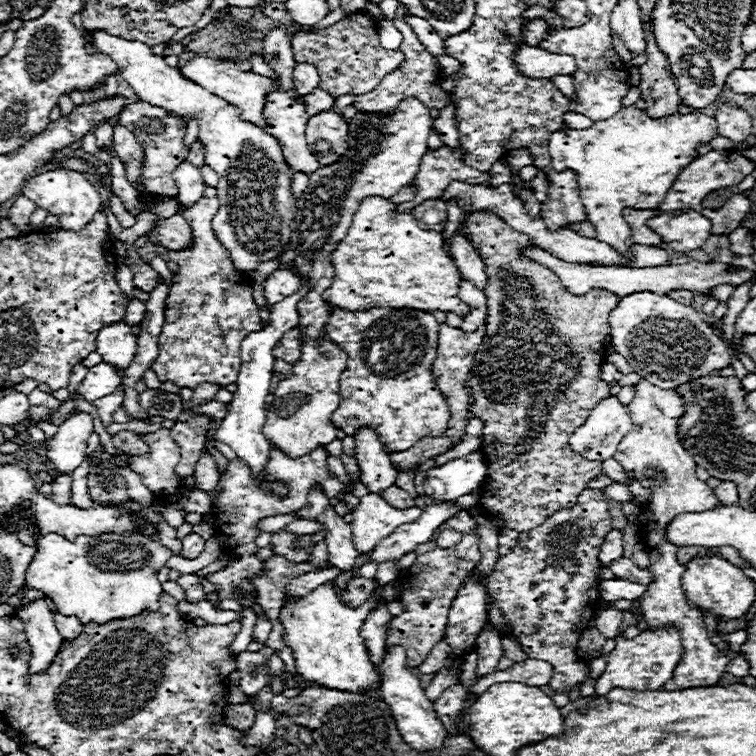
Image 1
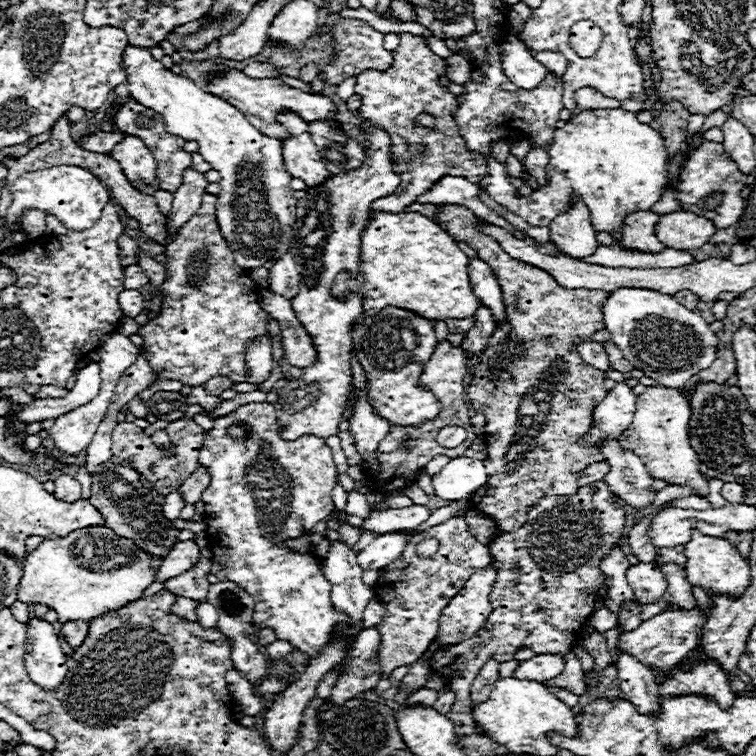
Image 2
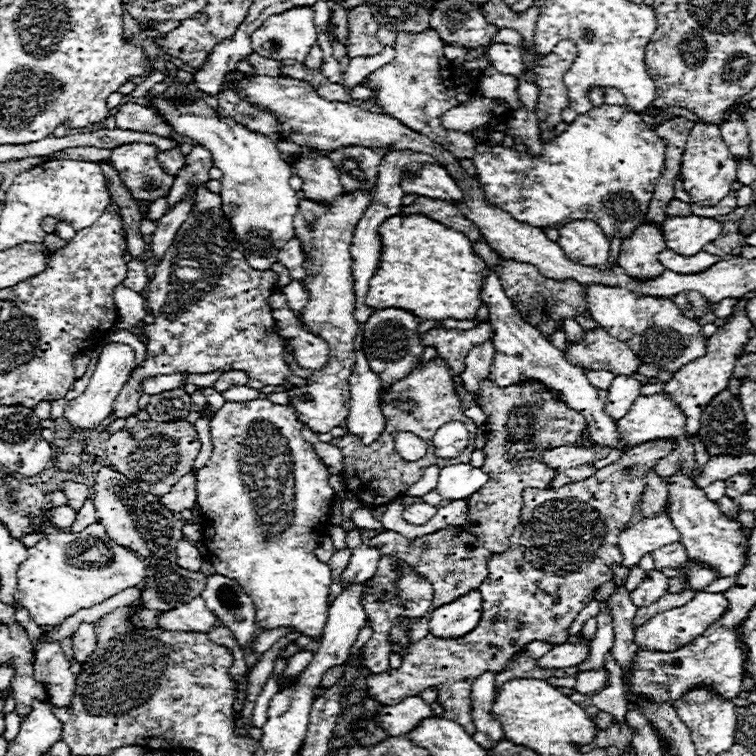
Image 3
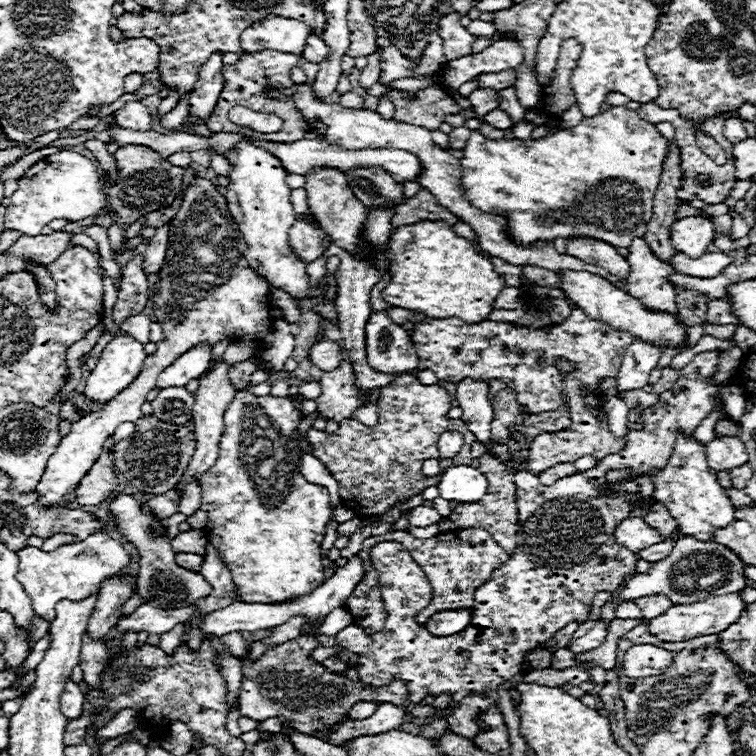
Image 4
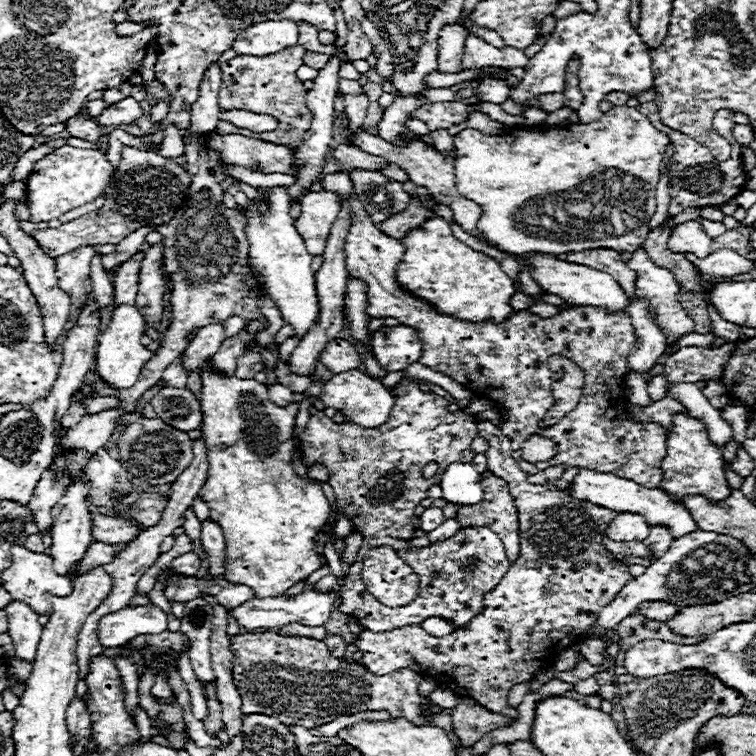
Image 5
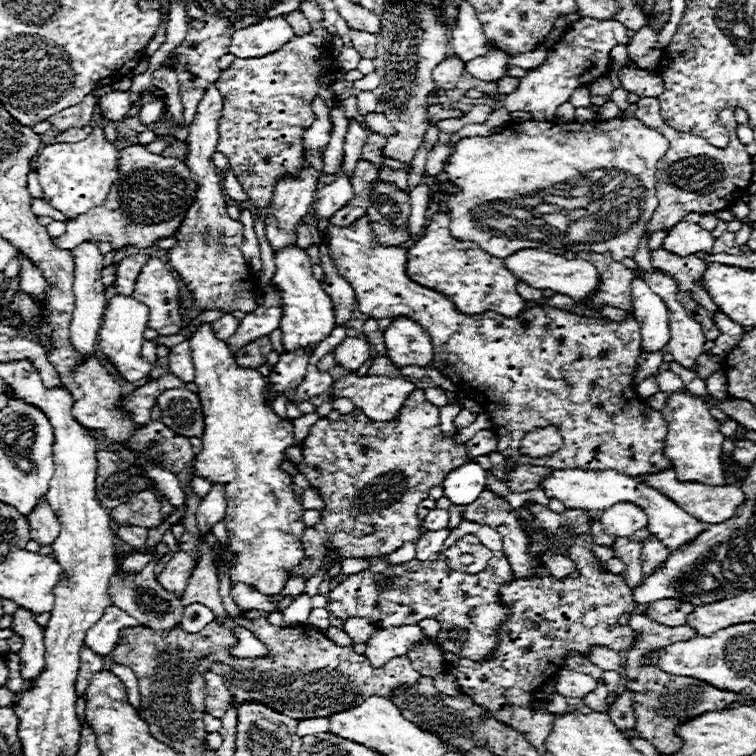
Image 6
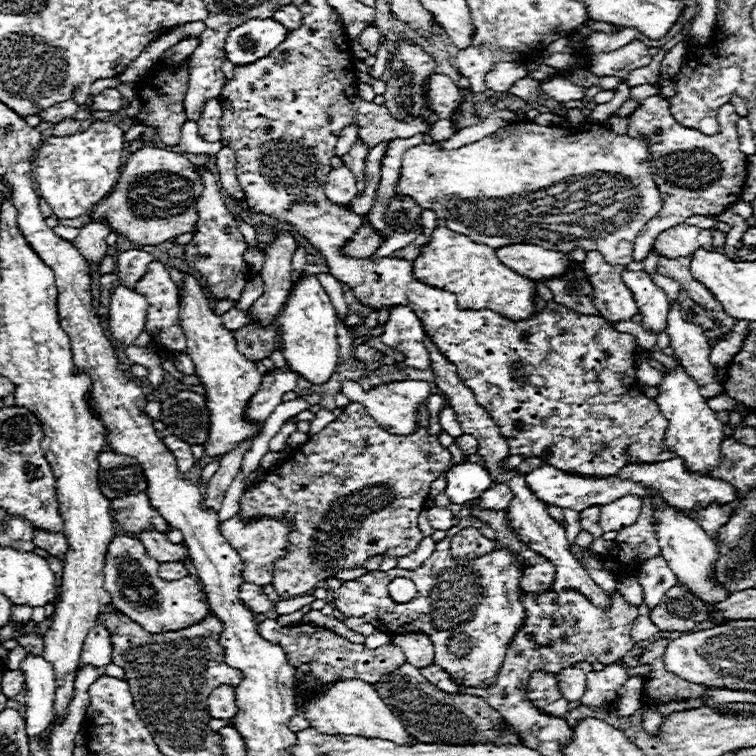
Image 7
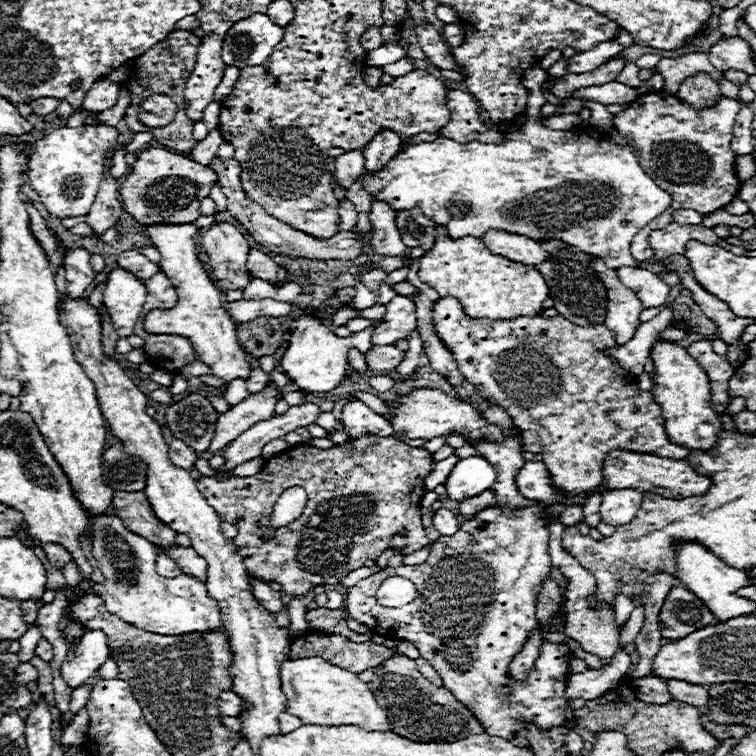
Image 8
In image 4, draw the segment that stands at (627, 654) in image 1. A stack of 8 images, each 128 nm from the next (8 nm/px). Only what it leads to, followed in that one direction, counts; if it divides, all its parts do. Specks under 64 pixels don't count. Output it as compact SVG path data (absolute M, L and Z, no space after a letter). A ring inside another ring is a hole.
M738 594L708 598L704 602L686 604L686 606L672 606L666 614L650 620L650 632L656 634L664 642L680 642L680 640L690 640L690 638L696 638L696 636L718 634L718 632L726 630L726 626L736 622L742 616L744 610L746 610L744 600Z

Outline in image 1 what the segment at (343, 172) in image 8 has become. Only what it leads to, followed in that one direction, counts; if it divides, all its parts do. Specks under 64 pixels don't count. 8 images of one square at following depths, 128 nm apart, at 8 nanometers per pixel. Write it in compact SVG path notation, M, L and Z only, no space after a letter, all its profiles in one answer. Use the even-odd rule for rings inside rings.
M276 268L264 282L264 296L268 304L276 304L298 290L300 290L300 280L292 270Z

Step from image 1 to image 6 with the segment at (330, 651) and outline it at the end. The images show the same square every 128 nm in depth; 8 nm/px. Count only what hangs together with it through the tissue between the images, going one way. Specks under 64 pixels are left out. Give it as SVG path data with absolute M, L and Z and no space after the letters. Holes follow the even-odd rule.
M212 324L196 326L190 338L190 352L192 364L196 370L194 384L198 386L198 396L202 398L202 410L206 414L206 430L202 434L202 452L194 460L194 468L198 476L210 478L210 482L220 482L226 486L226 516L224 524L228 530L230 550L236 552L238 562L234 570L230 570L232 584L250 584L262 594L280 594L286 584L286 574L290 566L296 566L304 558L302 550L302 530L306 524L302 522L304 508L300 500L294 498L292 482L286 472L280 470L280 462L284 460L284 450L296 444L294 426L278 418L270 404L264 400L266 392L266 378L258 374L254 368L238 366L234 354L230 352L226 340L216 338Z

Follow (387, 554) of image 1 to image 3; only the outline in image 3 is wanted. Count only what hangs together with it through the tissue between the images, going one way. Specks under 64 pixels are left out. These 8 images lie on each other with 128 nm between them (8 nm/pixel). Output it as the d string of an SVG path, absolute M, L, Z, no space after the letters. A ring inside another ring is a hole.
M362 544L360 548L352 550L352 558L350 564L346 566L346 570L340 574L340 584L342 588L346 588L346 582L356 582L356 584L364 584L366 580L370 580L376 572L378 566L378 558L380 558L380 550L370 548L366 544Z

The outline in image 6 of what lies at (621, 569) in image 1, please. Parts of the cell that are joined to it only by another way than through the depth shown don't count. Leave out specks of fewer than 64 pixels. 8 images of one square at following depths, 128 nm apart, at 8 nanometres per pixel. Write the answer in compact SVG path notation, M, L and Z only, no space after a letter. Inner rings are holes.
M662 598L658 602L648 604L646 616L658 624L664 624L664 626L684 626L688 614L694 608L696 606L690 602L680 602L676 598Z

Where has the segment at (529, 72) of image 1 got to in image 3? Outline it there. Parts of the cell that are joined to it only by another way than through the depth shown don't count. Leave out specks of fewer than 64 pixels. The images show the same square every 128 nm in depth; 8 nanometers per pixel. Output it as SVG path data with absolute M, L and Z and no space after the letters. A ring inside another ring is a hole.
M492 44L488 48L488 62L502 74L522 74L522 52L512 44Z

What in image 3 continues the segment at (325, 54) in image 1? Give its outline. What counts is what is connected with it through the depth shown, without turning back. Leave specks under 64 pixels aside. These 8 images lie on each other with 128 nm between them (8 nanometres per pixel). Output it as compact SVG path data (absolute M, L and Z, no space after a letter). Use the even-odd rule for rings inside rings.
M366 4L352 8L348 12L348 22L350 22L350 40L346 44L348 58L374 56L384 50L384 46L376 38L378 24L374 22L374 16L370 14L370 8Z

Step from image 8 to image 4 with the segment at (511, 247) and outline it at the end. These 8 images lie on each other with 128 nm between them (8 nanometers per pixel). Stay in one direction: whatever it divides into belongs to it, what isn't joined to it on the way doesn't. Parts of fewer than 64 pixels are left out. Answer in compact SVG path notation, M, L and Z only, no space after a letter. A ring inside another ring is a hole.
M564 270L558 272L560 276L560 288L566 298L570 298L578 308L586 310L590 318L598 318L600 322L606 322L614 328L630 330L632 336L644 338L644 340L662 340L664 346L678 346L684 340L684 326L674 320L674 316L666 312L650 312L646 310L634 296L624 292L622 288L614 286L606 278L592 274L592 272L576 272L576 270Z

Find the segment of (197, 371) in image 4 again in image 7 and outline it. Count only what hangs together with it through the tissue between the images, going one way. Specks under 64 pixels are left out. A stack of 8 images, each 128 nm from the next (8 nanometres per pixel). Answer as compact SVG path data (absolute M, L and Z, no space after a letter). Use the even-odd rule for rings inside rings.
M230 308L228 312L222 314L224 326L228 330L238 330L242 326L246 326L250 322L250 312L248 310L238 310L238 308Z

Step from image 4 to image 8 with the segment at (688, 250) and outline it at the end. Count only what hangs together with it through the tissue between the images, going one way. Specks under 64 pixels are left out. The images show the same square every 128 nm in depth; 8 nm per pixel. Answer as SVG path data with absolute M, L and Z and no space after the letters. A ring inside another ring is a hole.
M668 224L662 230L654 230L648 236L648 244L654 250L654 260L664 260L674 254L684 254L686 242L694 238L700 242L718 242L720 238L710 230L700 224Z

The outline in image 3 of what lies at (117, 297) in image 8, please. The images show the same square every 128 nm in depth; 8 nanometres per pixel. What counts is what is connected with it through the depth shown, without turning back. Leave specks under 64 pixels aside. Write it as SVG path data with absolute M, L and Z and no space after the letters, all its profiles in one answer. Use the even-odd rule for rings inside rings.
M110 342L102 348L98 364L94 368L94 374L90 378L90 384L86 386L86 390L78 398L70 400L66 410L64 410L64 418L72 424L72 428L80 428L80 430L96 428L96 424L110 414L118 392L124 388L124 384L128 382L128 378L134 370L134 364L136 364L136 354L128 344Z

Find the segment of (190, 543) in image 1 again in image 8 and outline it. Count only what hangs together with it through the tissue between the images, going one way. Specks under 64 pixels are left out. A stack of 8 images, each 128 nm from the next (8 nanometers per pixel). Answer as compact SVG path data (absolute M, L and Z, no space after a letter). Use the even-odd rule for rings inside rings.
M158 554L158 558L156 558L156 570L158 570L158 574L170 576L170 578L182 574L182 570L178 568L178 564L172 558L168 558L166 554Z

